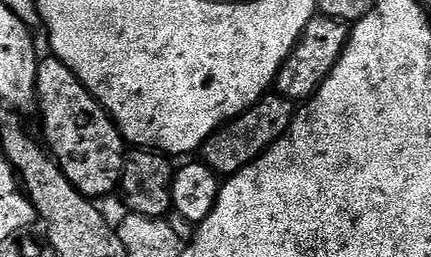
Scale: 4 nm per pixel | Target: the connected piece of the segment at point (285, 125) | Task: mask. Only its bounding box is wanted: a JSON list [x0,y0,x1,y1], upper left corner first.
[199,93,297,177]

